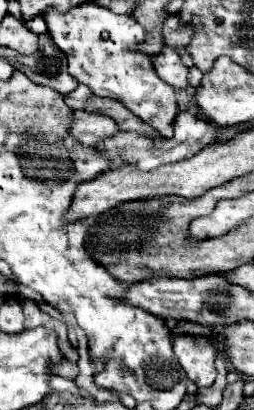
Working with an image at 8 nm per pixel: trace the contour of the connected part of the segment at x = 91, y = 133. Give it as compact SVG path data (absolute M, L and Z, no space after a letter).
M85 110L75 112L75 122L73 122L71 134L75 134L75 138L79 142L83 142L83 146L97 148L97 146L101 146L103 140L111 138L117 132L119 132L117 124L107 116L91 114Z

